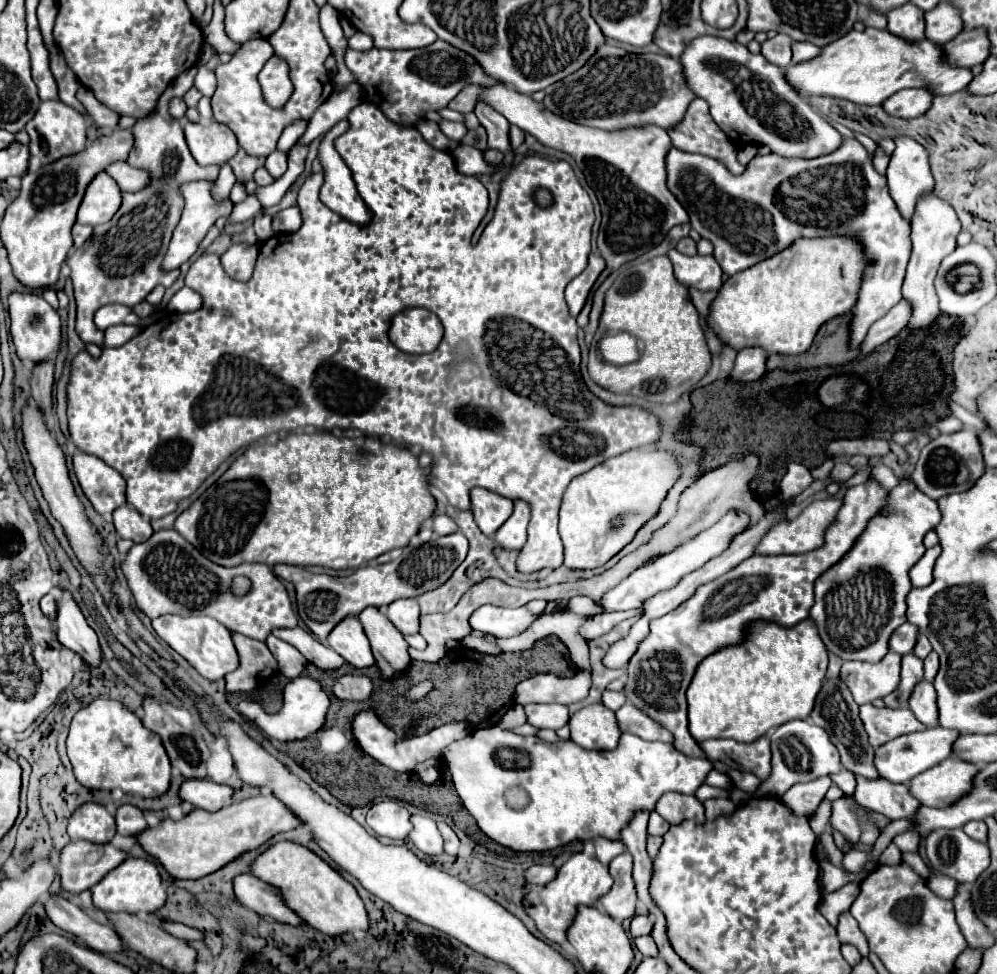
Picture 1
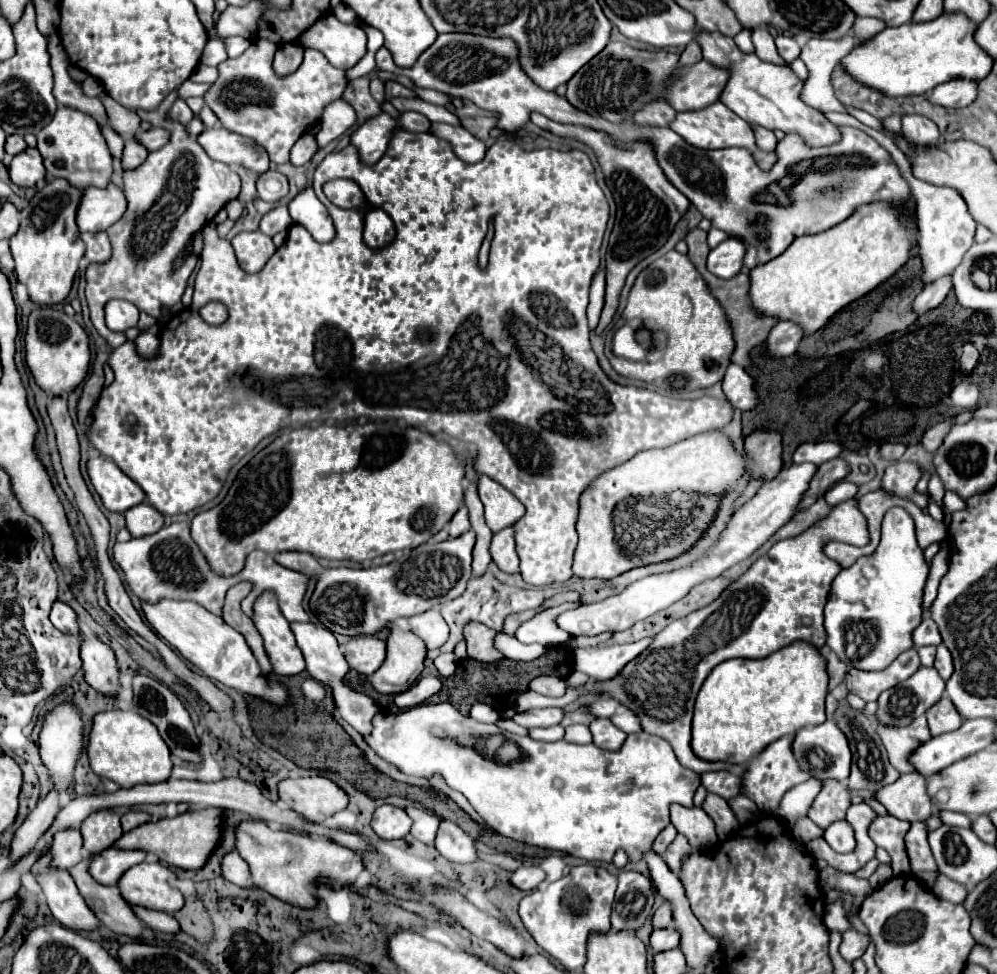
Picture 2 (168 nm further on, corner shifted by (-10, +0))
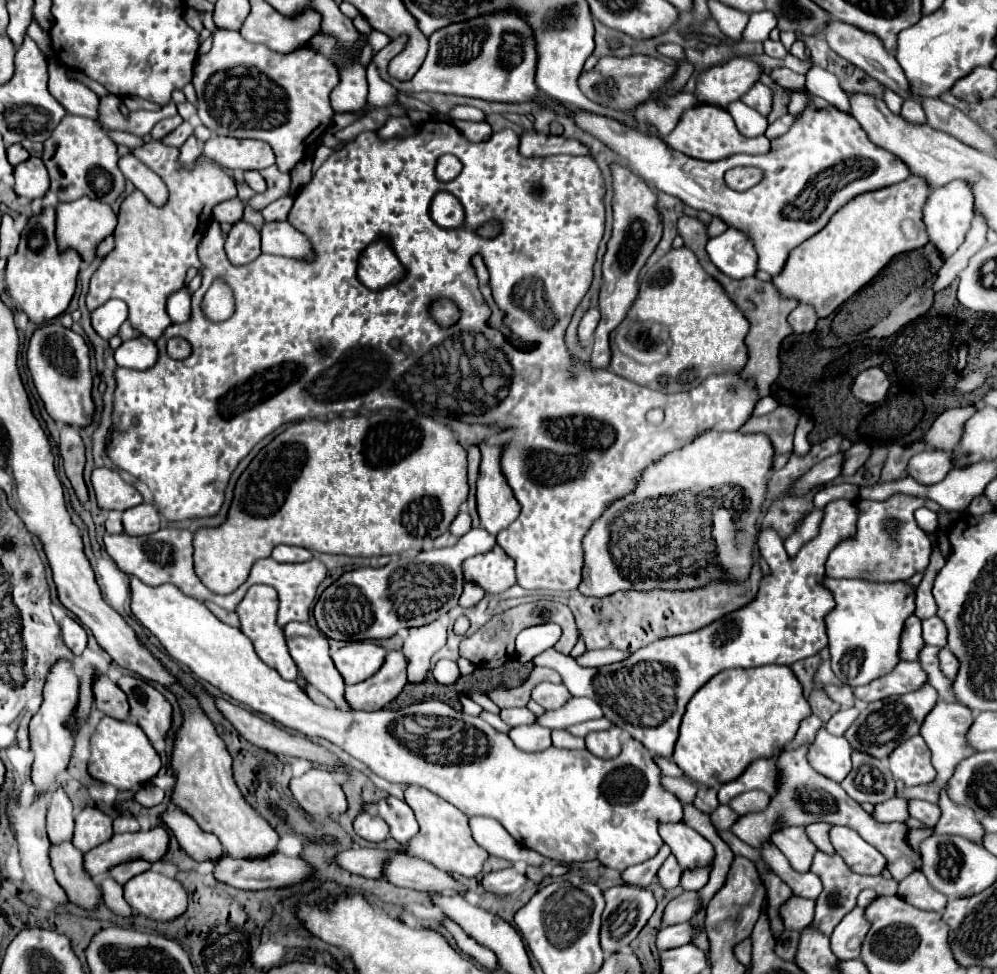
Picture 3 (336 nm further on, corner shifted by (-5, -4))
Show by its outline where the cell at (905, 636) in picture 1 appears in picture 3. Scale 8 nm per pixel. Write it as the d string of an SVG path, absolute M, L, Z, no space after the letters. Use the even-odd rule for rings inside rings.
M939 617L923 619L921 625L923 625L923 639L927 645L937 645L937 647L947 645L947 627Z

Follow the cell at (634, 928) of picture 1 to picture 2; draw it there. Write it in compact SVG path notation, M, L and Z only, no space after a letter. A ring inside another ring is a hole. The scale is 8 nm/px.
M662 903L652 915L652 927L654 929L666 929L670 925L672 925L672 907L668 903Z

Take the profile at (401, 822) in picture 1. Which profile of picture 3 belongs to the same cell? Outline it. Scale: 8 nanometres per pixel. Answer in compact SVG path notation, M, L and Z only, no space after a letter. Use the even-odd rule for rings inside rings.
M359 813L353 821L353 829L359 837L363 837L365 841L373 841L373 843L383 841L389 835L389 827L385 827L385 821L371 813Z

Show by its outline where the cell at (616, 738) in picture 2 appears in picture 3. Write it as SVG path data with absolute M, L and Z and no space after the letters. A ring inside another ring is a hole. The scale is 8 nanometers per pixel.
M611 727L607 731L589 733L585 737L585 743L593 755L601 759L613 759L621 751L621 737L623 737L623 731L619 727Z

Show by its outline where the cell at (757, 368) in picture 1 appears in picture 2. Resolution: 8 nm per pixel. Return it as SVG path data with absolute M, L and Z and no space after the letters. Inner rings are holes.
M780 323L776 325L766 339L766 355L790 357L796 353L798 343L802 339L802 329L796 323Z

